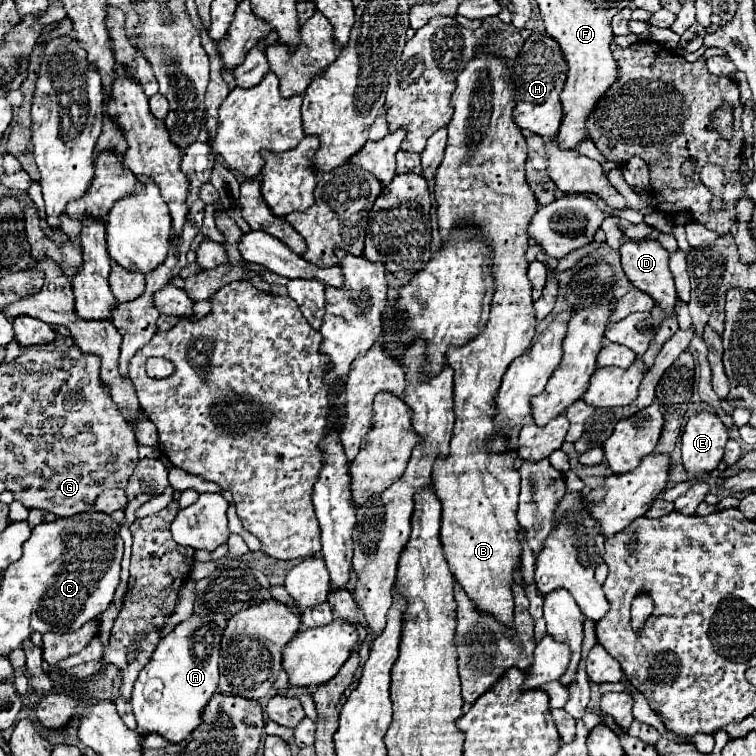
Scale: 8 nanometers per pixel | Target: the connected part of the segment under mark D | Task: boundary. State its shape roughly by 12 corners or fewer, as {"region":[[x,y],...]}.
{"region":[[626,240],[622,268],[666,314],[676,304],[670,254],[658,240]]}

